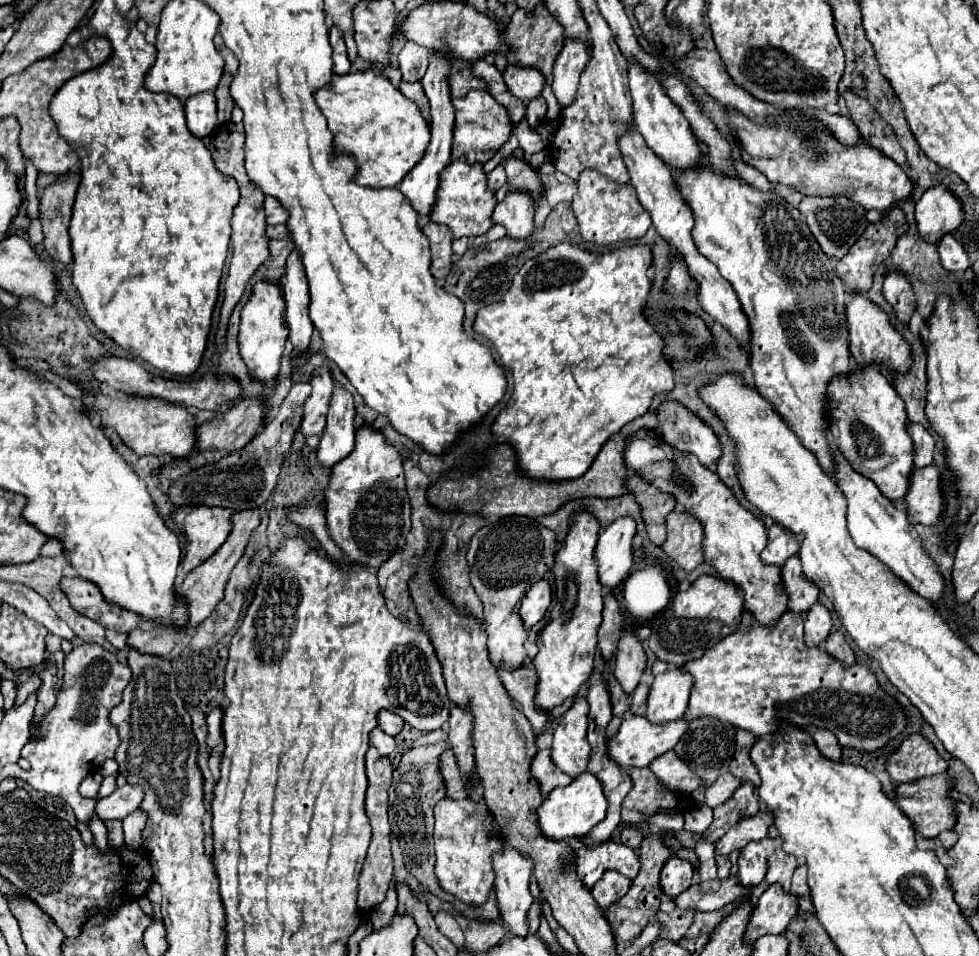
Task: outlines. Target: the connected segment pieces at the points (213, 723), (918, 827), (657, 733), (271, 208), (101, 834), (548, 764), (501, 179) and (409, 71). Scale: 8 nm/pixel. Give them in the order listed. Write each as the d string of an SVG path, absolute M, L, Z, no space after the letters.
M215 707L209 717L207 717L207 725L209 725L209 747L211 751L215 749L215 745L219 743L219 735L221 735L221 721L223 721L223 709Z
M935 775L935 777L925 777L913 783L899 783L895 787L895 801L901 807L901 811L911 819L913 829L917 835L933 839L941 831L947 831L955 825L955 801L947 795L947 775Z
M631 715L631 717L623 719L619 731L611 739L607 739L607 755L621 769L647 767L655 757L673 749L677 745L677 741L681 739L681 733L685 733L685 729L687 729L685 719L677 721L677 725L649 725L649 721L645 721L643 715Z
M265 197L265 213L267 213L267 225L285 223L289 217L289 213L285 213L283 205L273 197Z
M95 814L89 822L90 831L93 833L95 847L105 853L109 849L107 845L107 828L101 819Z
M543 749L533 757L531 773L533 773L533 777L537 777L537 781L541 781L543 795L547 795L551 789L555 789L559 785L569 785L569 781L573 781L567 773L557 769L557 765L551 759L551 749Z
M497 165L497 167L487 175L487 185L489 185L489 189L493 189L493 193L499 191L499 189L505 185L505 171L501 169L501 165Z
M407 41L399 53L399 69L403 73L403 81L421 81L429 65L429 55L431 51L427 47Z

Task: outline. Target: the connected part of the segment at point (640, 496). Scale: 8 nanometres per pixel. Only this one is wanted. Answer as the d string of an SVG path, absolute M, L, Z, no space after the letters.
M639 475L627 477L625 487L629 489L629 493L635 495L641 507L641 517L645 521L645 531L651 543L661 545L661 541L665 541L665 523L663 521L675 507L673 497L669 493L659 491L651 483L643 481Z

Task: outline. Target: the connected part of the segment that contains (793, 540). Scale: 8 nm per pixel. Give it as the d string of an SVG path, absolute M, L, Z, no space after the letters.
M779 525L769 527L769 543L761 551L761 561L765 565L785 565L789 557L797 555L797 537L789 537Z

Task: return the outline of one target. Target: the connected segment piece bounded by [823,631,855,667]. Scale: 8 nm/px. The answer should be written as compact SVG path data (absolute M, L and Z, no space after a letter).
M839 631L831 633L831 635L829 635L829 641L825 641L823 647L825 647L825 651L827 651L833 659L837 659L839 663L843 663L845 667L851 667L851 665L855 663L855 653L853 653L853 649L847 645L845 637L843 637Z

